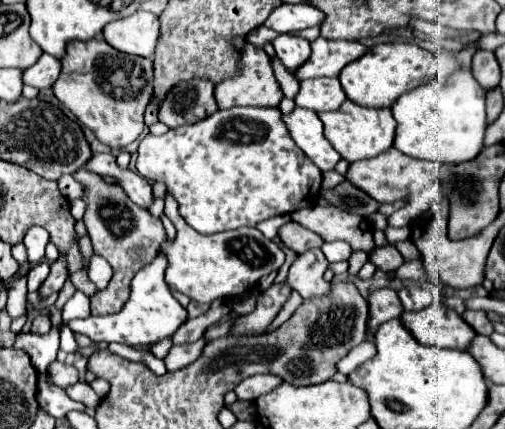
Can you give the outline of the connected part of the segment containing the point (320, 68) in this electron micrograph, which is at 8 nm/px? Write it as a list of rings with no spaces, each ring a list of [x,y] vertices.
[[[319,36],[311,42],[311,56],[301,66],[295,68],[291,74],[297,80],[305,78],[319,78],[319,76],[331,76],[337,78],[339,72],[349,64],[351,60],[357,60],[361,54],[365,54],[365,46],[359,42],[333,42]]]

